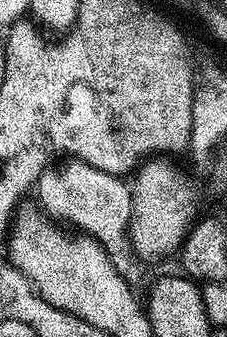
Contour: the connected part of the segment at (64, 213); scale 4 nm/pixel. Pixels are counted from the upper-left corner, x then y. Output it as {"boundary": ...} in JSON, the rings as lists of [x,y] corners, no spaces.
{"boundary":[[[66,159],[43,171],[36,194],[43,211],[55,217],[50,219],[63,221],[58,222],[63,226],[75,225],[79,234],[98,242],[119,273],[131,275],[139,265],[130,242],[130,216],[134,210],[134,198],[131,186],[122,181],[125,180],[121,176],[105,173],[83,161]]]}

